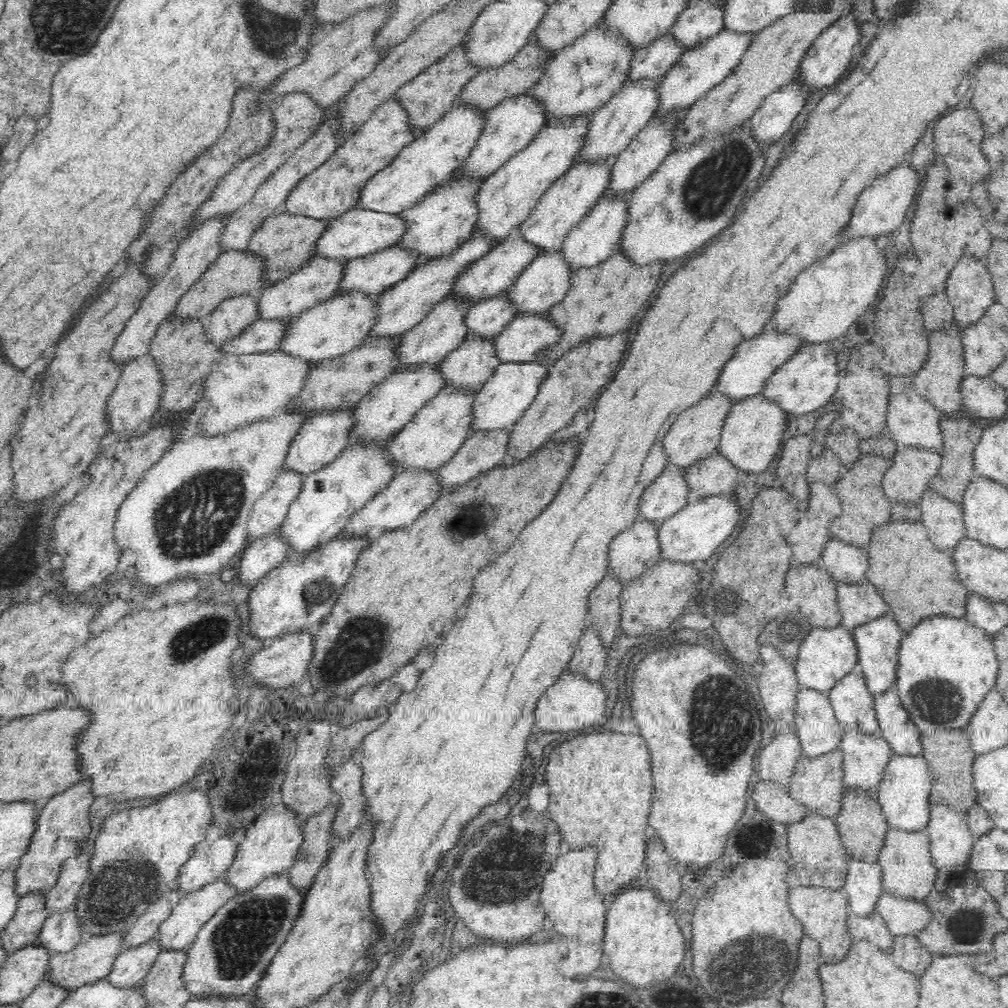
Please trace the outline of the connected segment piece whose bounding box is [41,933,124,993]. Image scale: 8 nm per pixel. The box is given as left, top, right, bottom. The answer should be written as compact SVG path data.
M113 933L104 937L91 937L87 941L80 941L72 950L62 954L52 954L48 959L47 969L43 972L42 981L59 986L66 992L78 990L82 986L88 986L106 979L110 974L115 956L120 954L121 939L124 933Z

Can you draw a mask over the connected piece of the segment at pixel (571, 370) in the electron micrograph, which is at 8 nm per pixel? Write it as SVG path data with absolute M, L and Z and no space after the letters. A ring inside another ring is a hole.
M624 332L606 338L594 338L574 349L569 349L558 362L548 368L546 378L540 383L536 396L524 414L507 432L506 455L502 465L522 462L528 456L544 449L554 439L555 432L568 426L574 416L584 410L590 401L610 382L626 352Z

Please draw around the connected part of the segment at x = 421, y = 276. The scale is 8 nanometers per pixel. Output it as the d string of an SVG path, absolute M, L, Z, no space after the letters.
M470 236L470 240L456 250L451 257L440 258L436 262L420 262L400 282L375 296L376 311L373 312L373 323L367 332L367 340L369 338L400 338L416 324L420 324L420 321L428 316L428 312L448 296L460 268L467 265L468 261L480 258L494 246L496 244L489 244L486 239Z

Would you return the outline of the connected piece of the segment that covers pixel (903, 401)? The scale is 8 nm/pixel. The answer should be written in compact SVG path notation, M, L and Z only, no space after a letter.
M902 392L888 396L888 408L886 412L886 425L884 434L887 439L901 446L910 446L933 452L941 452L943 449L943 436L939 427L940 412L930 403L925 396Z

